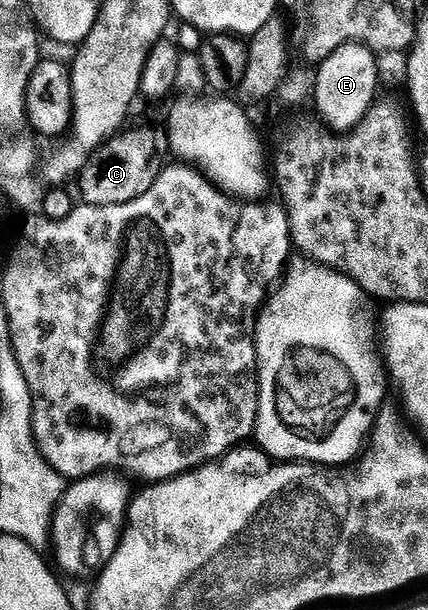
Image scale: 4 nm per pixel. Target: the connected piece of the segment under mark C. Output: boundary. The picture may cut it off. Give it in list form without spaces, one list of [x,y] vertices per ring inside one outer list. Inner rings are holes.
[[[149,127],[122,130],[91,155],[79,176],[81,195],[91,207],[123,205],[143,197],[157,180],[157,135]]]

